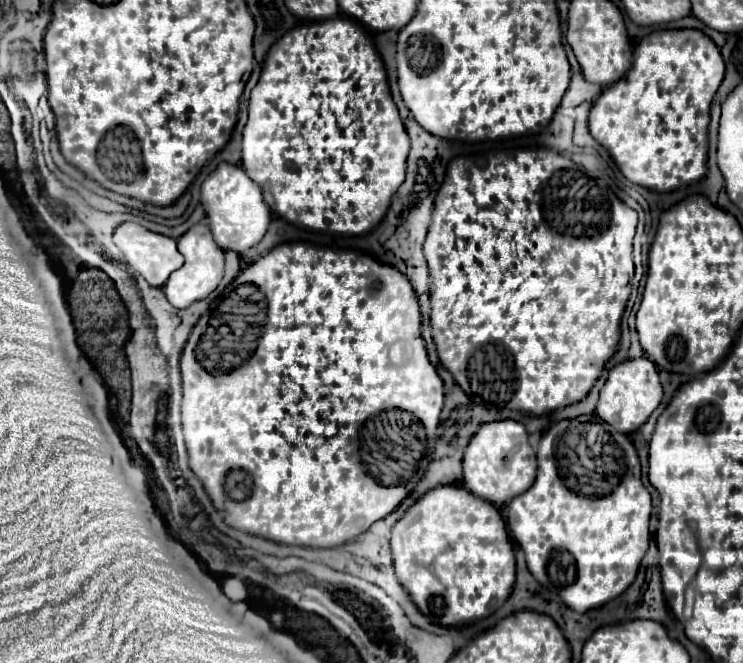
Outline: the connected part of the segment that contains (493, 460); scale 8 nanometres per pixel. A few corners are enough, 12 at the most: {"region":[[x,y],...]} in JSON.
{"region":[[484,423],[464,453],[464,487],[506,505],[536,479],[522,423]]}

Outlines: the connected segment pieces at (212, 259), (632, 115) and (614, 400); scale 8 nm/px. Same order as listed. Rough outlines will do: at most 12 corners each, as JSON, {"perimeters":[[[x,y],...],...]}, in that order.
{"perimeters":[[[196,223],[178,239],[186,261],[164,289],[176,309],[206,299],[224,273],[224,251]],[[654,31],[590,109],[622,175],[706,175],[720,49]],[[646,357],[610,369],[596,413],[632,433],[660,405]]]}

